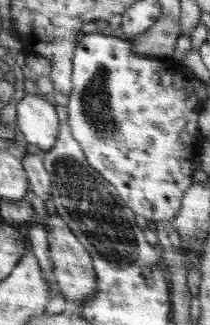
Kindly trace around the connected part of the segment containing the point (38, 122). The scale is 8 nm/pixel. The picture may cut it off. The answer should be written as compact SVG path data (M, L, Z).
M26 94L16 105L17 127L28 143L47 152L57 140L60 121L55 103L34 94Z

